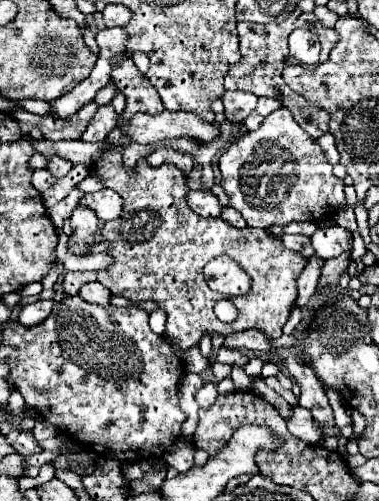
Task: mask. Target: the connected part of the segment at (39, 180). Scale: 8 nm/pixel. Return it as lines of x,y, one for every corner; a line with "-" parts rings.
36,169
34,171
34,175
32,175
32,185
40,191
40,193
44,193
46,189
50,189
52,185
56,183
56,177
50,173
50,169

